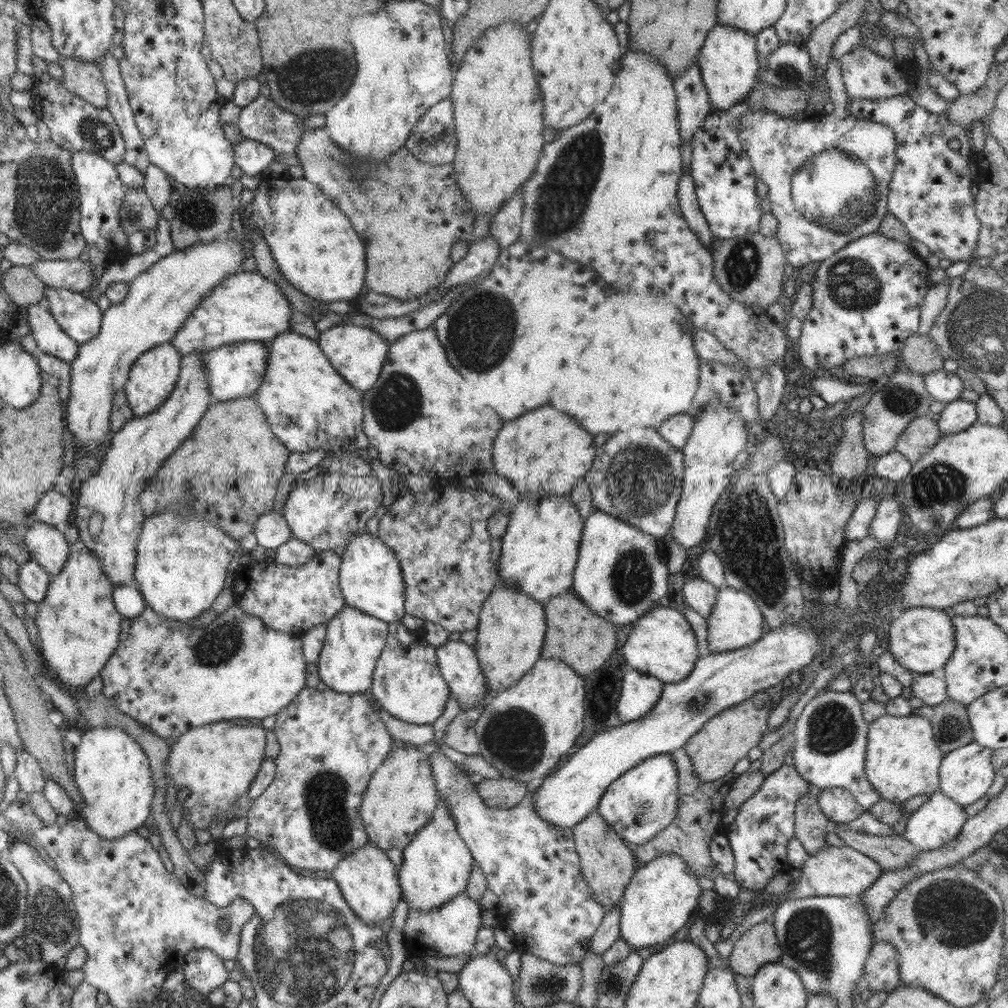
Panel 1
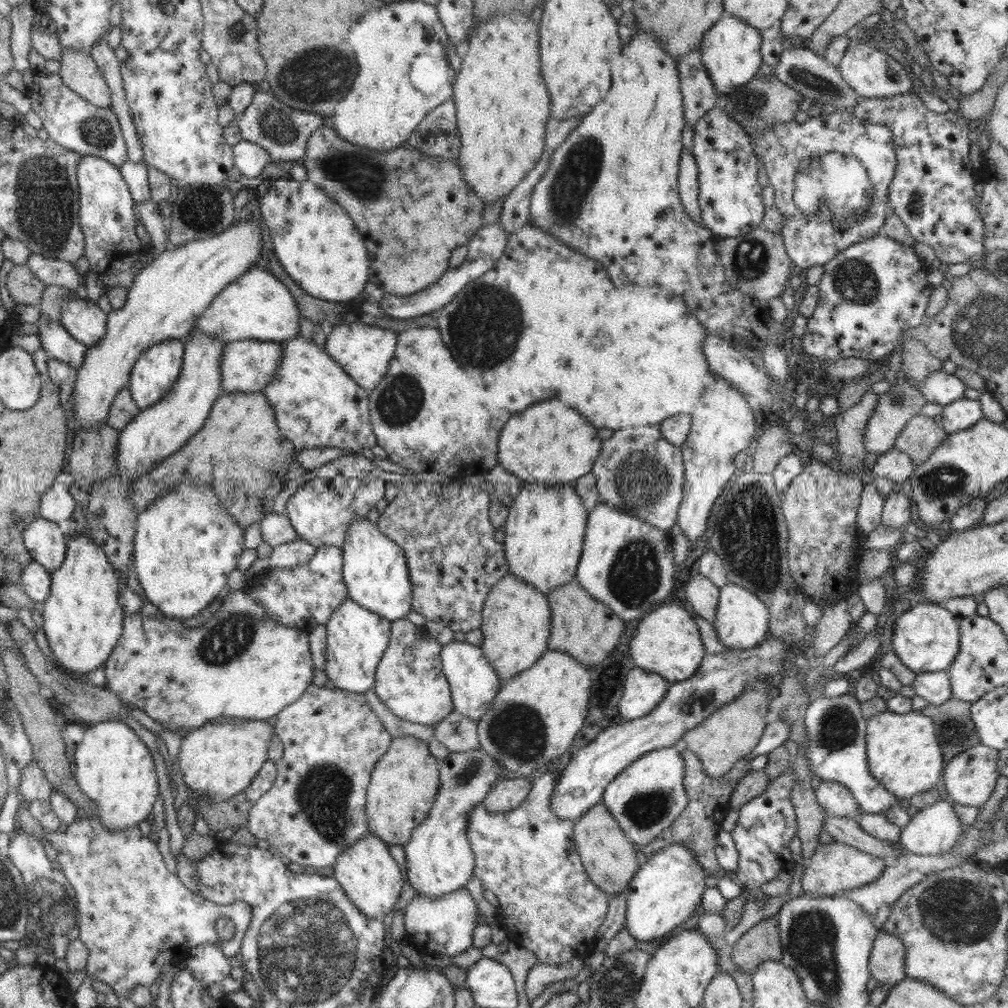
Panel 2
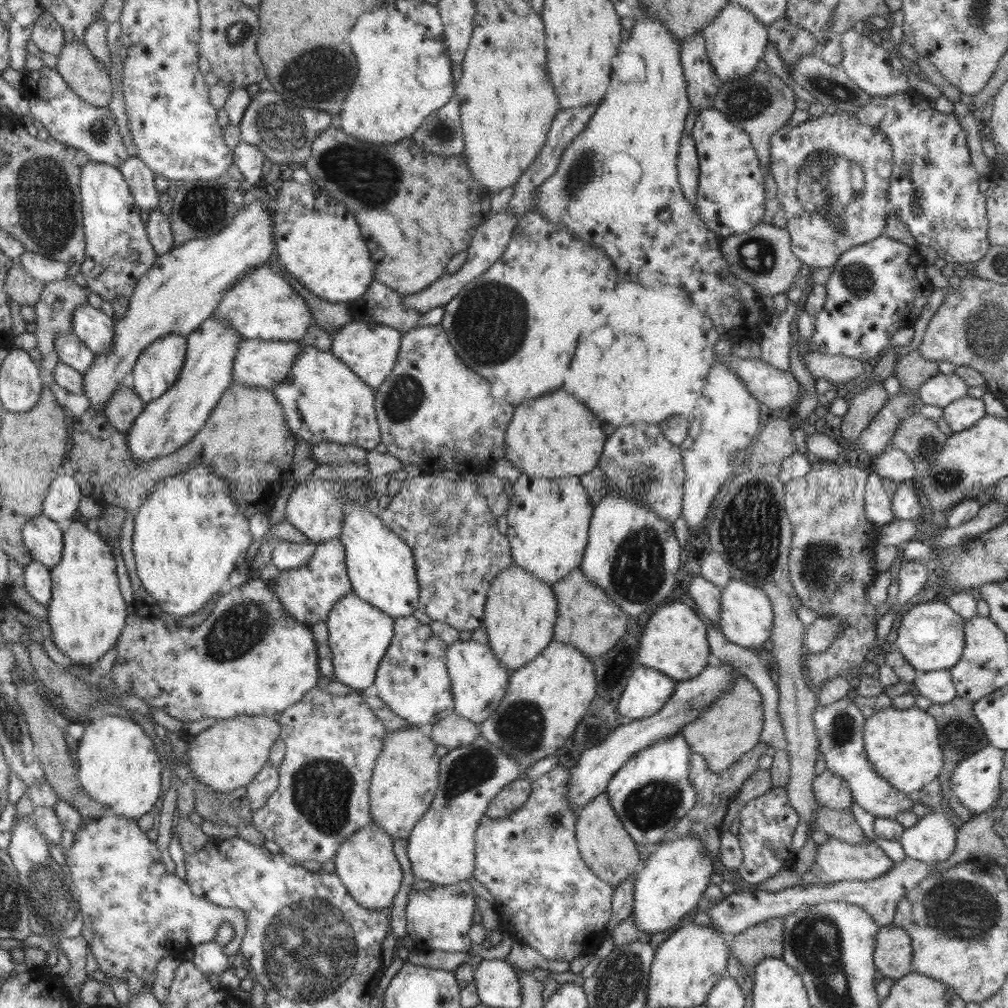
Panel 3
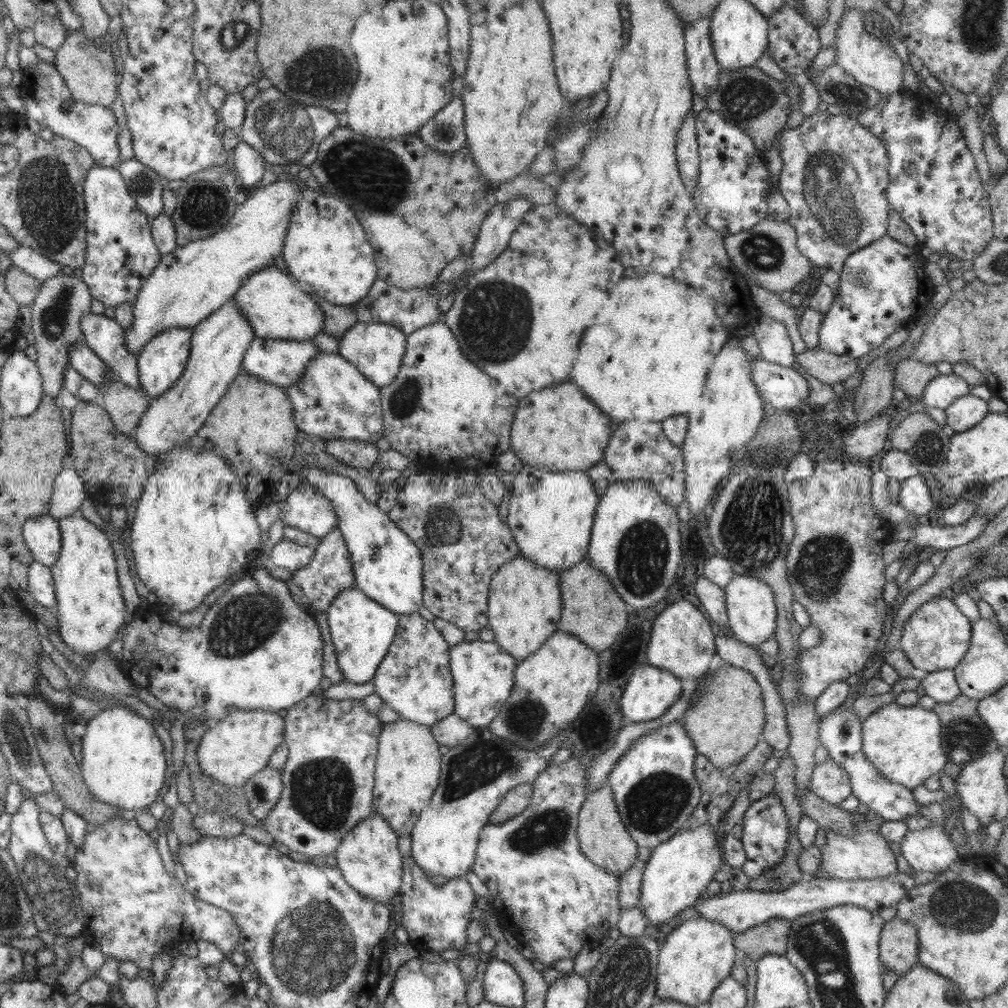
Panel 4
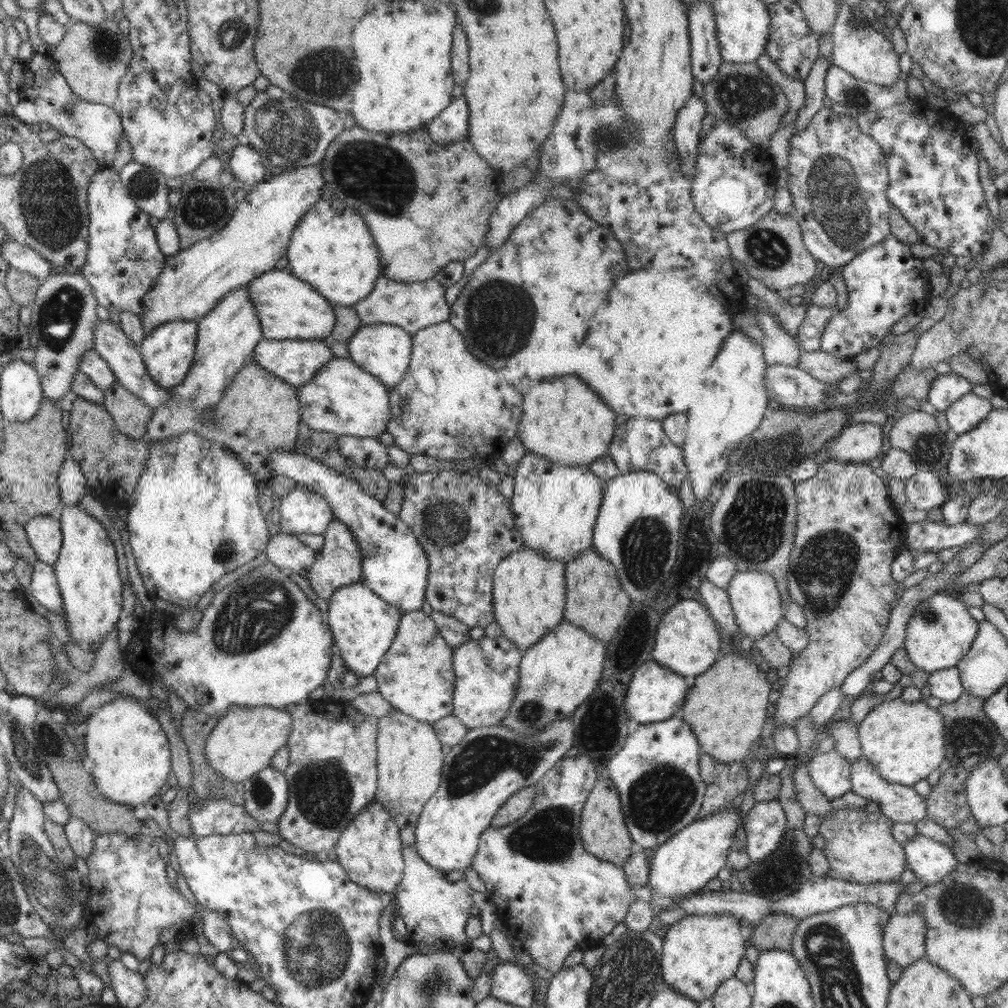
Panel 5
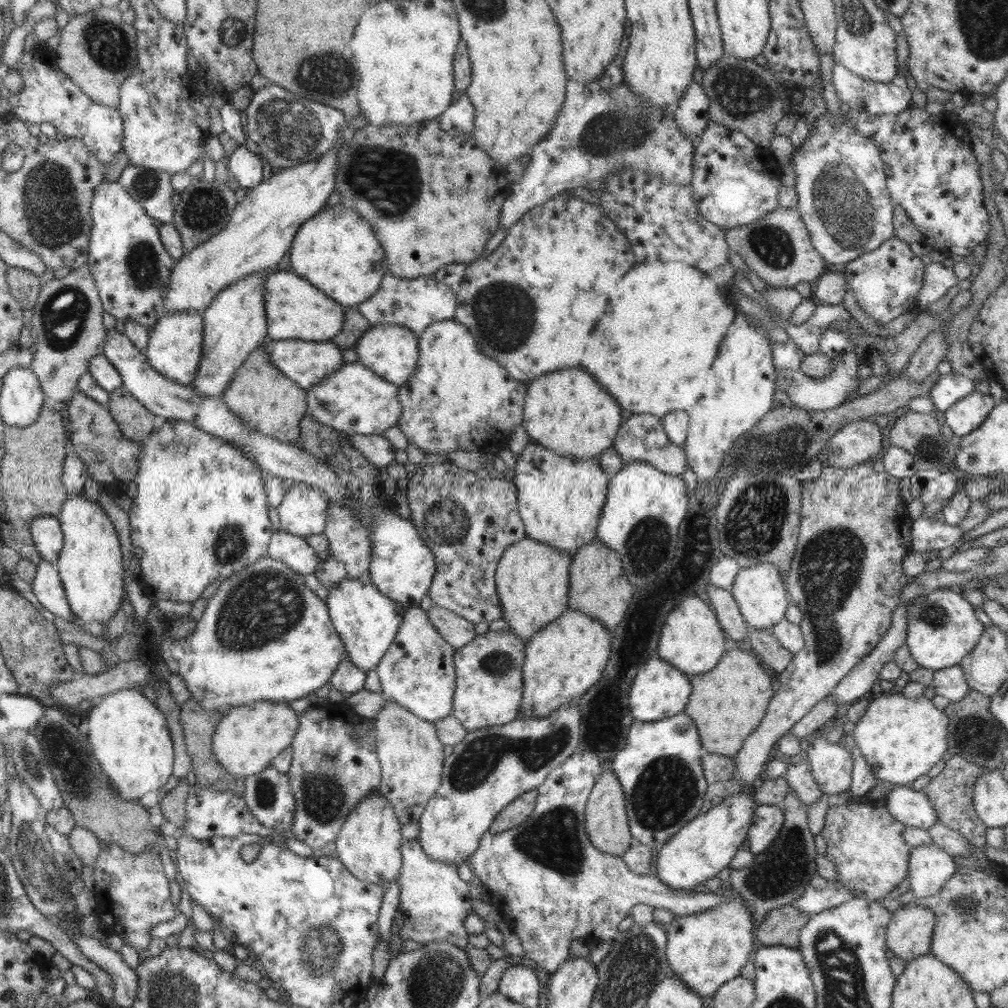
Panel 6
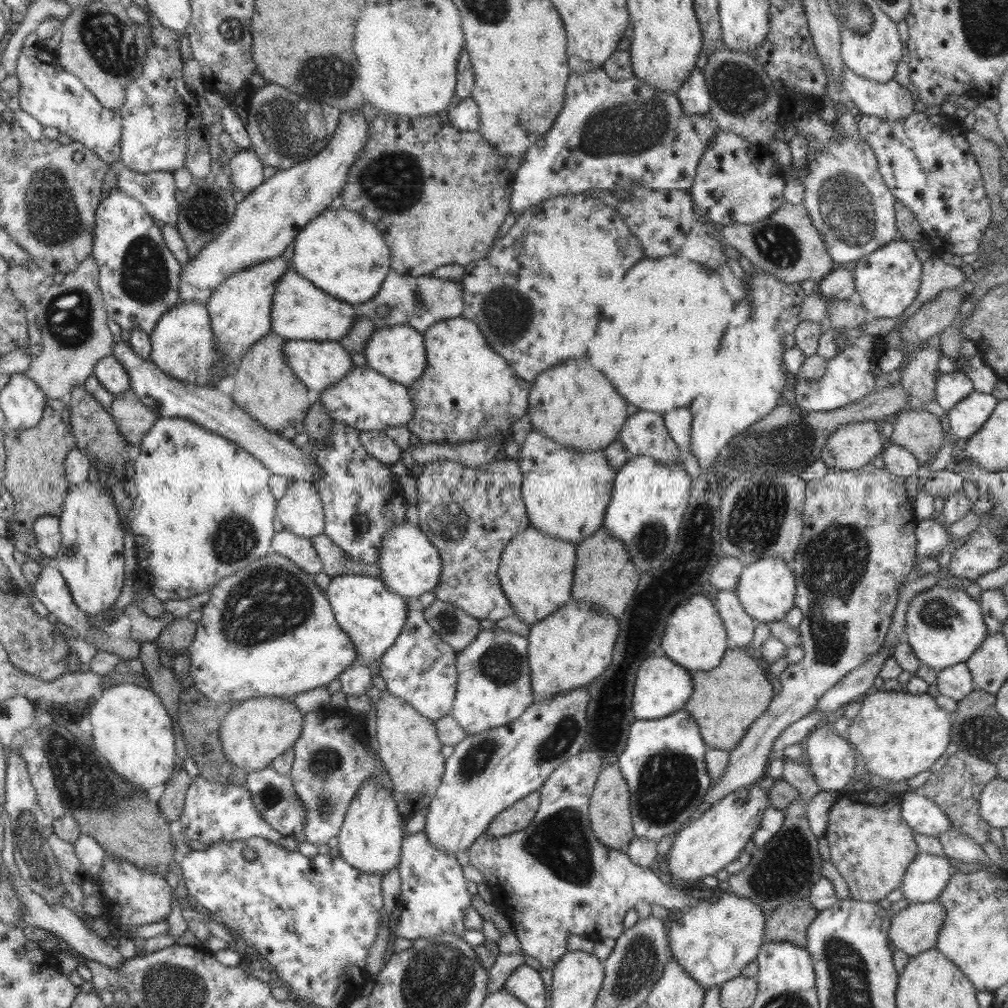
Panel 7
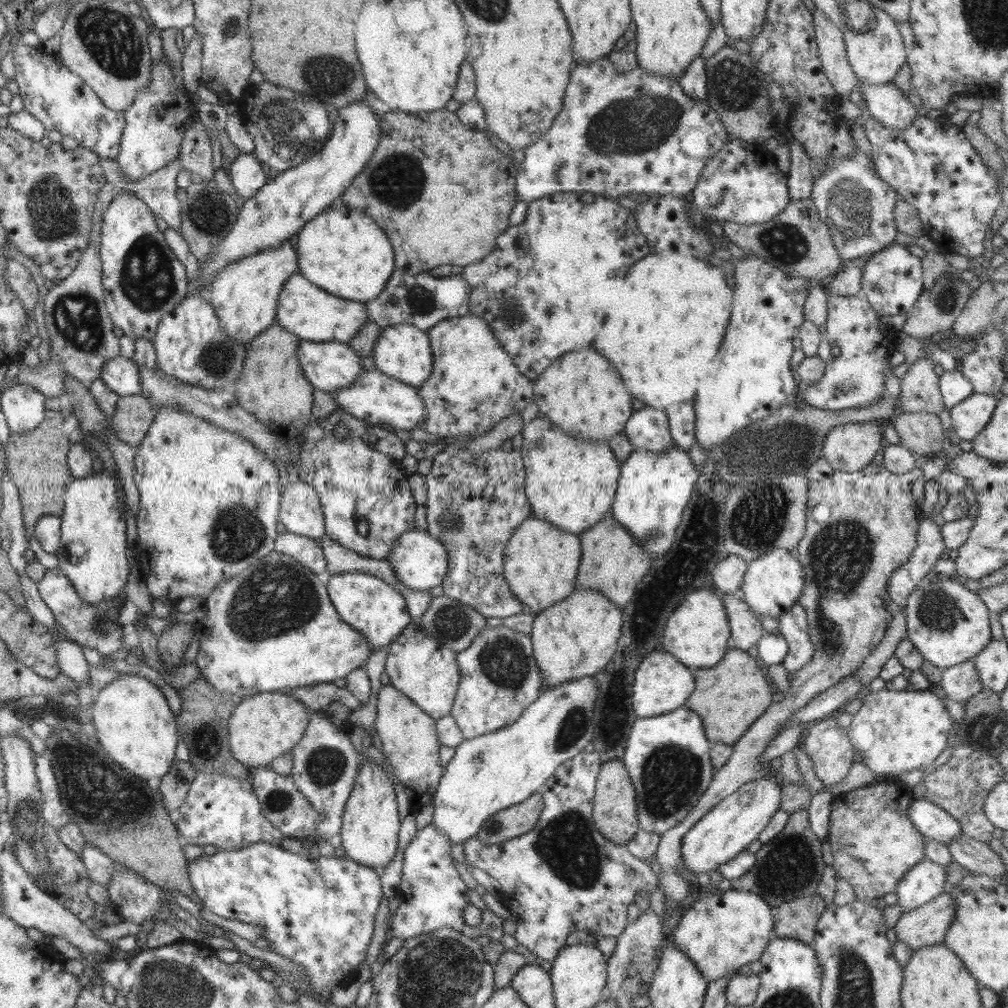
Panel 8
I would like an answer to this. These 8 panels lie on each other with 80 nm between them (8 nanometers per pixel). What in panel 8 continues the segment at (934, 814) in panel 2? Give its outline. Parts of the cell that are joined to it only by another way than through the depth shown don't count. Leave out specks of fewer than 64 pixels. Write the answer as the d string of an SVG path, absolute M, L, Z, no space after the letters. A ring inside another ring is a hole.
M926 858L906 871L895 894L903 912L910 912L934 900L947 887L945 868Z

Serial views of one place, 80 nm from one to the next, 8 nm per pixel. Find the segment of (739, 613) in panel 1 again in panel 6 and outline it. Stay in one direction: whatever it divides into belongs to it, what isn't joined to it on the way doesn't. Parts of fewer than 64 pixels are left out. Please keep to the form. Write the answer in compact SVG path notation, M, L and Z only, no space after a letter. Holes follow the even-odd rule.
M766 563L752 568L741 568L730 591L738 603L747 626L753 630L771 629L785 618L790 596L785 589L785 579L775 564Z

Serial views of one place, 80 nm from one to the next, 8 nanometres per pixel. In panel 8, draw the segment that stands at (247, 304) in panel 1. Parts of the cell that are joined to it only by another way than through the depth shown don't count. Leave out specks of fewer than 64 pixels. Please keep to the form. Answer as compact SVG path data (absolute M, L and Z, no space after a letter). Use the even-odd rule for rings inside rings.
M296 272L286 280L278 295L276 320L282 328L298 338L314 342L338 341L347 343L369 320L364 302L344 300L322 290L305 276Z

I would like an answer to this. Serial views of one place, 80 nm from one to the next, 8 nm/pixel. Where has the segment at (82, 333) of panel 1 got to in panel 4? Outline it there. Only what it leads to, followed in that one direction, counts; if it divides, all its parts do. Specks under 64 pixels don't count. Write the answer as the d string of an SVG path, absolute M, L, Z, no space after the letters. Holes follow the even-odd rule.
M88 313L80 319L85 343L113 370L116 379L136 389L146 400L152 400L141 388L138 374L138 353L125 345L125 331L104 314Z

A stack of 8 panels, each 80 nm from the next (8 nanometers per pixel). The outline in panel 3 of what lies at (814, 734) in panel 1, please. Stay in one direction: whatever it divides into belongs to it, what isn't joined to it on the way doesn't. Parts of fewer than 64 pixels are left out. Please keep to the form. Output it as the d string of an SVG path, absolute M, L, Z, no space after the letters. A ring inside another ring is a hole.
M848 696L832 704L818 703L813 721L818 739L817 752L824 756L826 768L849 784L853 801L875 817L892 818L898 812L910 811L915 799L884 780L869 763L863 741L865 716Z

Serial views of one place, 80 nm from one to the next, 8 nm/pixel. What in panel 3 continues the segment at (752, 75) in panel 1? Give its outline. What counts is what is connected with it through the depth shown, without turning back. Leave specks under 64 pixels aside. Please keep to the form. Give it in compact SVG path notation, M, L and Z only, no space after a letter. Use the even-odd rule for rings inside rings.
M729 1L701 33L705 40L708 61L721 83L748 76L756 71L760 60L765 56L766 44L769 41L767 27L749 10Z

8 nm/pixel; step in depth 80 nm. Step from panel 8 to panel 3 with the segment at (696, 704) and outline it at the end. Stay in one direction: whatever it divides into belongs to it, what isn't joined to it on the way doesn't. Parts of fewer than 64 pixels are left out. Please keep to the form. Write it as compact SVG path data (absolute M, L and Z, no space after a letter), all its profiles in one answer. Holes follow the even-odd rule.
M735 671L734 685L696 720L681 728L683 738L694 753L704 757L712 772L730 768L739 758L752 750L761 740L764 726L763 700L759 690L748 678Z

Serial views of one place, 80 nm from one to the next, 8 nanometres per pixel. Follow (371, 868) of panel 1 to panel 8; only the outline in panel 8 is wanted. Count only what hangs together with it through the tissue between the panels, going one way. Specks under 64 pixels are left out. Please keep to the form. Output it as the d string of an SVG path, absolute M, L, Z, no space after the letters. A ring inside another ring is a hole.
M363 756L352 792L346 801L341 826L342 848L347 858L374 869L379 875L396 856L400 814L394 785L370 757Z

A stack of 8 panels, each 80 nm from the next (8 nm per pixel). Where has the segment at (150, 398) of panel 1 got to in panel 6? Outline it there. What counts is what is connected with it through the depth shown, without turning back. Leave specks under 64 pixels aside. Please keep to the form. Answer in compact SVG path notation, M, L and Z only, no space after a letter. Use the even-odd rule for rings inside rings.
M195 310L162 315L157 323L148 330L148 344L144 353L150 366L158 374L174 382L186 385L192 383L202 358L203 328L203 316Z

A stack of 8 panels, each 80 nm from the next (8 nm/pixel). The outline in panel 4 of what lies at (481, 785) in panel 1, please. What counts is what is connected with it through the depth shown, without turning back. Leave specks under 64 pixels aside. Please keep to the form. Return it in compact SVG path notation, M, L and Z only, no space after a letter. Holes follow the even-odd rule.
M531 783L519 784L511 788L502 800L498 803L496 809L489 816L489 822L498 824L513 819L514 816L524 812L530 804L533 795L533 785Z

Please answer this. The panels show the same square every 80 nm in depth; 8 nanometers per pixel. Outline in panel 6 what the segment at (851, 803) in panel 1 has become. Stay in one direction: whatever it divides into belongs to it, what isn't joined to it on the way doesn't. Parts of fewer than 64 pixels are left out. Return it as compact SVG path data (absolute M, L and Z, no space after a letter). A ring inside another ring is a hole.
M821 729L803 757L808 759L811 775L823 793L840 794L849 790L853 758L845 741L830 743L826 740L826 729Z

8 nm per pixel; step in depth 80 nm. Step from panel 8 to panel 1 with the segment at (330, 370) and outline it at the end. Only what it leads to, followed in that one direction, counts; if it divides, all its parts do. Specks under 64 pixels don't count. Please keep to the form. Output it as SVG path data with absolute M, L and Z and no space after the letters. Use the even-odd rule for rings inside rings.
M246 341L208 350L203 356L203 364L207 374L207 386L211 392L210 406L253 396L263 382L268 356L269 352L264 341Z

